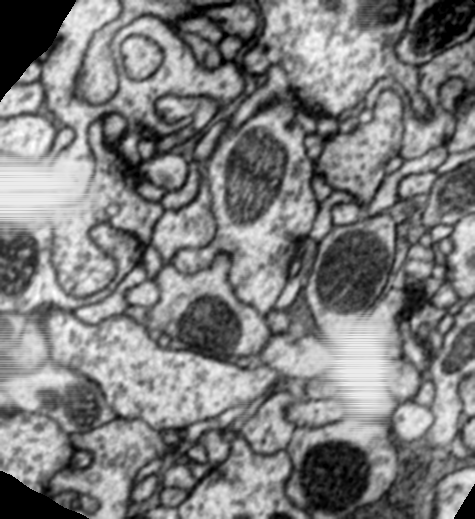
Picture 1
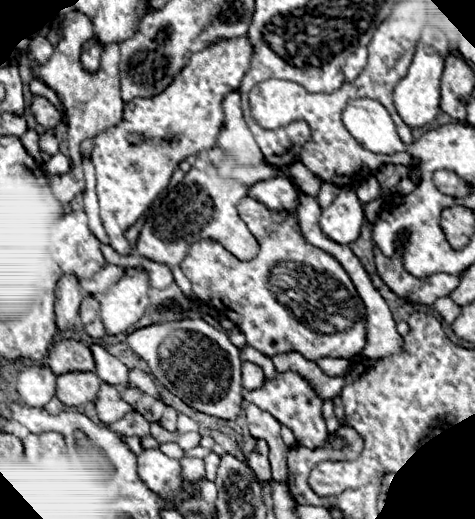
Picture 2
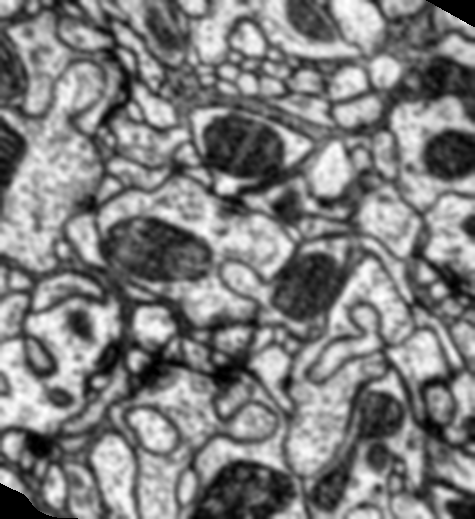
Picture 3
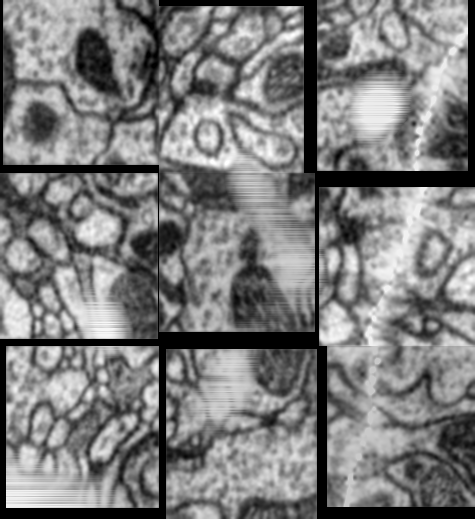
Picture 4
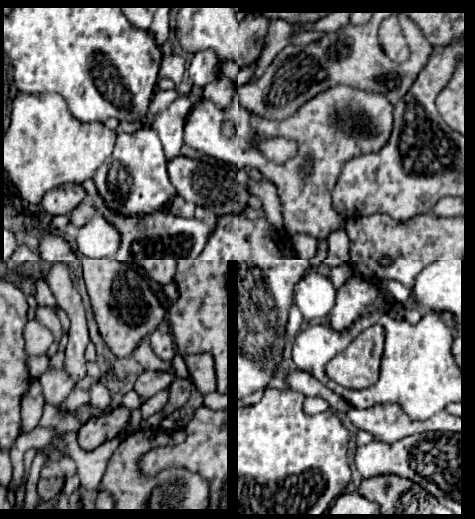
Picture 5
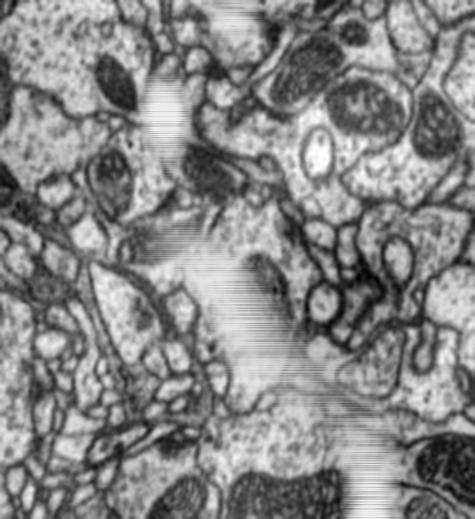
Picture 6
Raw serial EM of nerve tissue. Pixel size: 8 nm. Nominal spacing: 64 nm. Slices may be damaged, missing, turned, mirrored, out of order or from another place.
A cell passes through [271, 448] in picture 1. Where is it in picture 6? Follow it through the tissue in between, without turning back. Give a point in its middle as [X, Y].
[134, 148]

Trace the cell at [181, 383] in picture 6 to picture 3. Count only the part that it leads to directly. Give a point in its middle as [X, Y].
[159, 114]

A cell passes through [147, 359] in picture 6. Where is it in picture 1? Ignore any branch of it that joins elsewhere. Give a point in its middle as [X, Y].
[354, 161]

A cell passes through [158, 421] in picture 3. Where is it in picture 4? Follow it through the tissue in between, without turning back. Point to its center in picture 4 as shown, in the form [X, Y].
[433, 258]

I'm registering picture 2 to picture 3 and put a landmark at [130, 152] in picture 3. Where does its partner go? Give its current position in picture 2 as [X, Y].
[306, 395]

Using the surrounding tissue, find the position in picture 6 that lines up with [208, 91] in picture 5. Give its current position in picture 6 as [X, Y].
[204, 84]

